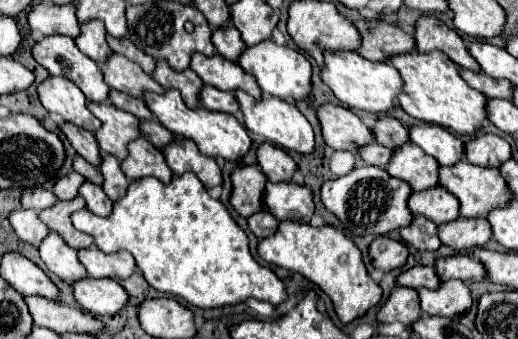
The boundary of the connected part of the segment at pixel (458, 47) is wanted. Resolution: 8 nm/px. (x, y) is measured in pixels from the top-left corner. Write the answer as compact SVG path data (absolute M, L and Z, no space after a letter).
M421 16L415 22L415 46L417 46L417 52L441 50L461 68L477 72L477 64L473 56L469 56L469 50L461 40L461 36L455 30L447 28L435 16Z

